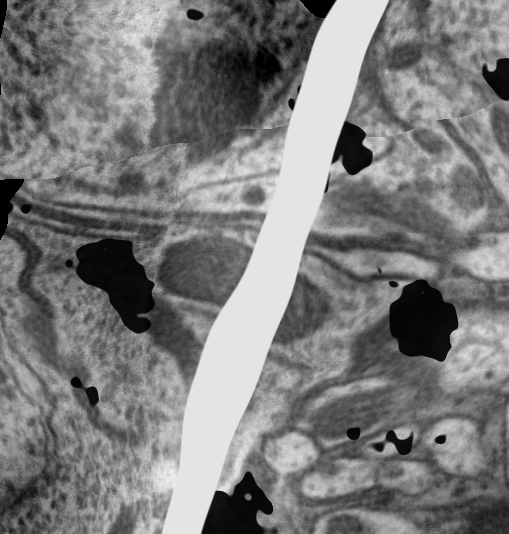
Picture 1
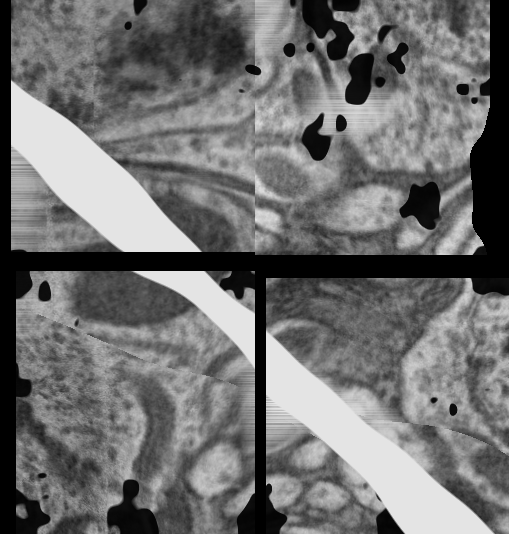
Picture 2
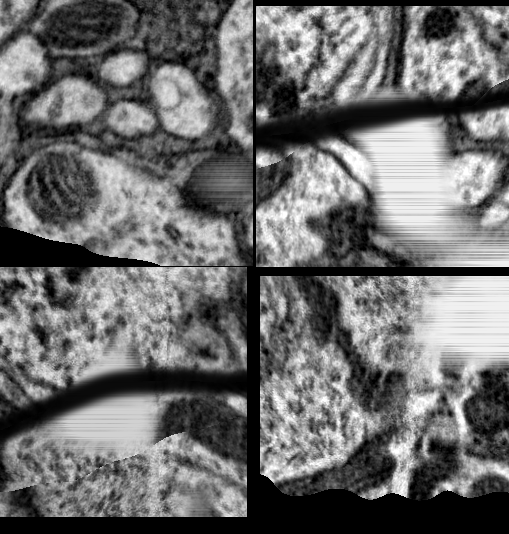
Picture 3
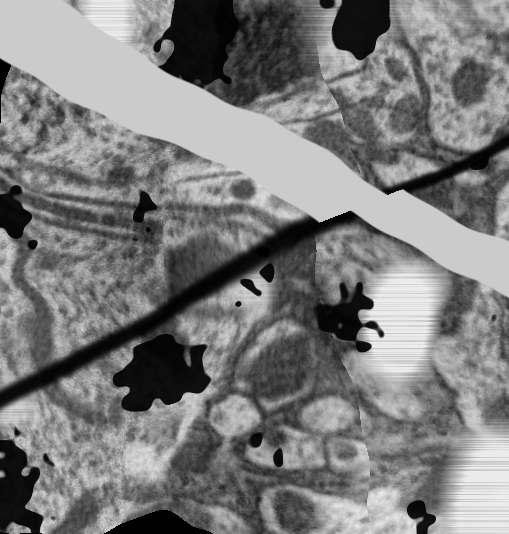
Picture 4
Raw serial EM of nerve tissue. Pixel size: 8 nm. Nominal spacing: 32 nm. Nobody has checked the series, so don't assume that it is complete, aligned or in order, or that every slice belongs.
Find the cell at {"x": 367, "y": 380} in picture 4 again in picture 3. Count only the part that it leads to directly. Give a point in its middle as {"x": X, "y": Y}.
{"x": 187, "y": 109}

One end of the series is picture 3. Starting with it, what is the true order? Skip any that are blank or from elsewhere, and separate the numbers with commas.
3, 2, 1, 4

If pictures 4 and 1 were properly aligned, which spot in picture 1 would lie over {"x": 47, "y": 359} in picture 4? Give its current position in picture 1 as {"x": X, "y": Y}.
{"x": 55, "y": 351}

